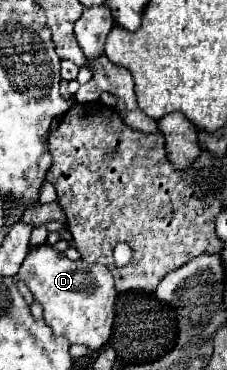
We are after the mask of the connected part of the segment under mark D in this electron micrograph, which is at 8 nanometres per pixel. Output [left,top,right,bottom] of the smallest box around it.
[16,245,114,351]

